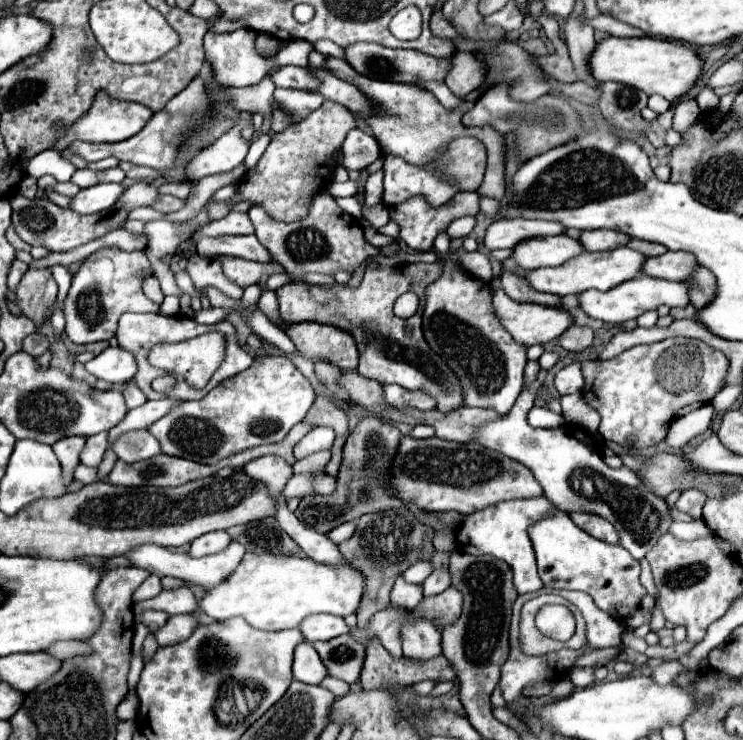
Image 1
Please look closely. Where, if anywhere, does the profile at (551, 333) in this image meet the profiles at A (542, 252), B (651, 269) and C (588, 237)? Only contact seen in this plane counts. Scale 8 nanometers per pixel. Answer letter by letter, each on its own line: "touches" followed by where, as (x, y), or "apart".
A: apart
B: apart
C: apart

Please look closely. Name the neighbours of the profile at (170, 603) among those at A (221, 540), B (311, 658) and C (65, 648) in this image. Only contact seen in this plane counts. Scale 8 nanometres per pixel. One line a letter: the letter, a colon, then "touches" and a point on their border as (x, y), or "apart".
A: apart
B: apart
C: apart

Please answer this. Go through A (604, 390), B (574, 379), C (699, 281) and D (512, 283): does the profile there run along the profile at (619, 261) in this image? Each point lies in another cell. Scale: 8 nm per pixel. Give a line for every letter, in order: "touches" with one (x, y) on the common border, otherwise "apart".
A: apart
B: apart
C: apart
D: touches (540, 290)

